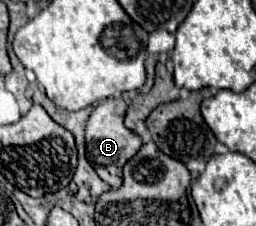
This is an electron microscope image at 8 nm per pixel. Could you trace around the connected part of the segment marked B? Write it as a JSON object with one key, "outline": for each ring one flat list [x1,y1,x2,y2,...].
{"outline":[[107,98,105,102,101,102,89,116,87,120,87,134,85,134,85,142,87,142,87,160,91,162,91,166,95,168,95,172,115,190,121,186,121,168,123,164,133,158,139,148,141,148,141,138,137,134,133,134,131,130,125,128,123,118,125,118,125,110,127,104,123,98]]}

